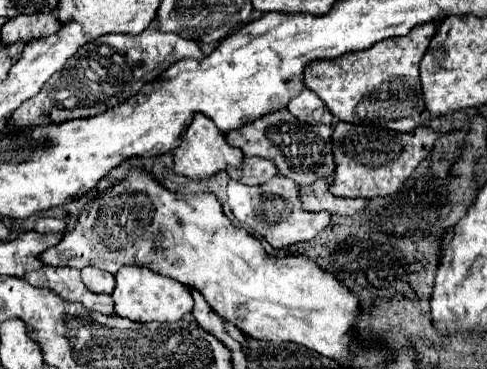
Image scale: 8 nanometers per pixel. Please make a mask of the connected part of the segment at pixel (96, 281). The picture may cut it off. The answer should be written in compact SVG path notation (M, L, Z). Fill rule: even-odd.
M83 267L81 279L87 285L87 289L93 293L111 293L115 287L115 277L97 267Z

